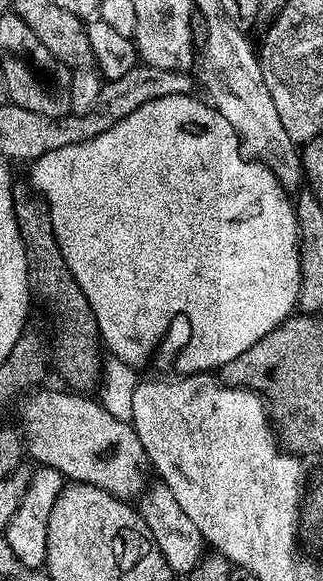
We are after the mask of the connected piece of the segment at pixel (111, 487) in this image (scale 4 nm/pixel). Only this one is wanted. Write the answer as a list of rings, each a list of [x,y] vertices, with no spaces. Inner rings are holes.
[[[37,388],[29,392],[24,398],[25,401],[19,402],[20,422],[19,428],[22,430],[26,453],[29,458],[33,457],[40,467],[47,467],[58,471],[69,482],[79,483],[81,485],[93,485],[102,487],[115,497],[121,497],[122,500],[131,502],[139,498],[145,492],[144,469],[146,470],[146,458],[144,448],[134,431],[134,427],[122,419],[114,419],[110,411],[101,405],[99,400],[90,398],[88,395],[81,395],[76,391],[63,391],[59,393],[56,389]]]

